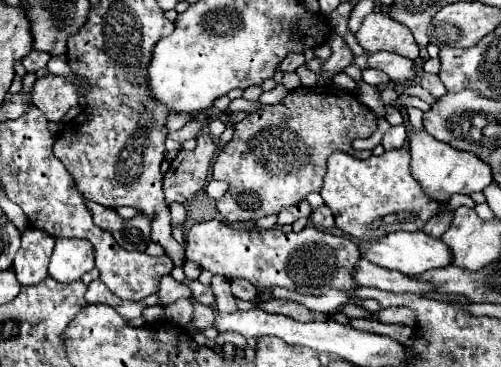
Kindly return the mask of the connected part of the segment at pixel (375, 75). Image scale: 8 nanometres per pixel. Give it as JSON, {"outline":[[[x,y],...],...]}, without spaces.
{"outline":[[[364,69],[364,71],[362,71],[362,79],[364,79],[366,83],[374,85],[374,87],[378,87],[378,85],[388,85],[388,83],[390,83],[390,81],[388,81],[388,75],[386,75],[386,73],[380,73],[378,69]]]}

